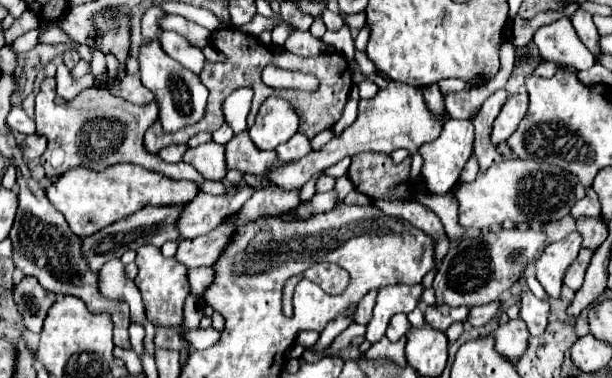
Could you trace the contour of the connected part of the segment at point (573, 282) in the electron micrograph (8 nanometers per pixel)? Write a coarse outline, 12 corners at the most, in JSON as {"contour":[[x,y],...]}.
{"contour":[[580,249],[564,275],[564,285],[578,291],[594,253]]}

